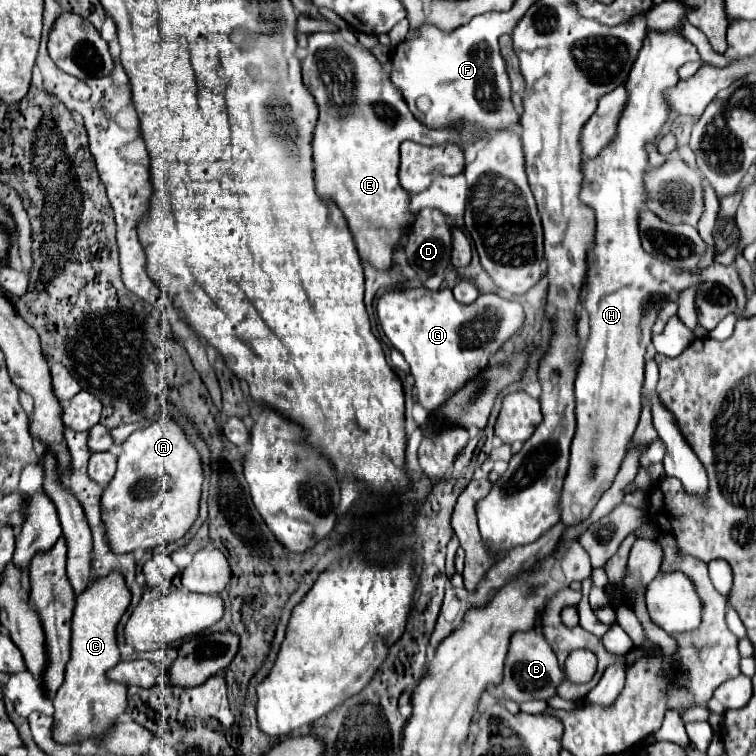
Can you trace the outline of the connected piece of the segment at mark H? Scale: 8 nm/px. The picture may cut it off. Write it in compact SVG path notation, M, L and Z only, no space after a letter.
M650 30L626 82L628 104L620 116L618 134L612 146L602 150L598 158L584 162L580 200L596 212L596 246L588 256L586 310L590 314L590 338L576 378L578 426L558 504L564 528L578 526L588 518L600 496L612 486L628 452L642 408L646 346L652 338L652 324L658 318L660 308L668 302L670 290L676 288L680 292L700 280L714 280L730 288L740 312L746 308L746 288L736 266L714 262L702 272L702 276L692 276L692 272L676 270L666 262L644 254L638 236L638 210L644 208L646 202L642 178L648 170L648 154L644 144L656 142L662 124L668 120L664 92L678 82L678 68L692 60L700 60L698 50L680 32Z

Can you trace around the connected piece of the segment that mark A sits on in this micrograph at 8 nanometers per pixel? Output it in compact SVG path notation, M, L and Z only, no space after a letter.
M162 408L156 422L140 430L134 430L126 438L126 442L122 444L122 454L118 456L116 476L104 490L104 498L102 498L104 524L108 524L108 542L112 542L112 550L116 550L116 554L134 552L140 548L150 550L184 538L198 518L202 482L204 482L204 468L202 468L200 452L190 442L182 426L172 418L168 408Z

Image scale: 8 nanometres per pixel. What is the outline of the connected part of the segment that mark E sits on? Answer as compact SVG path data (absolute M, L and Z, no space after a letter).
M310 36L308 58L304 58L302 62L302 76L320 108L312 144L316 162L316 190L320 194L320 200L330 200L342 210L362 262L378 270L390 270L394 264L394 250L414 222L414 212L410 210L410 194L402 190L398 182L400 144L404 140L416 140L418 144L436 146L448 140L460 144L460 140L456 140L450 130L432 130L418 122L408 110L400 90L392 86L378 60L368 50L346 44L346 40L342 40L340 36Z

